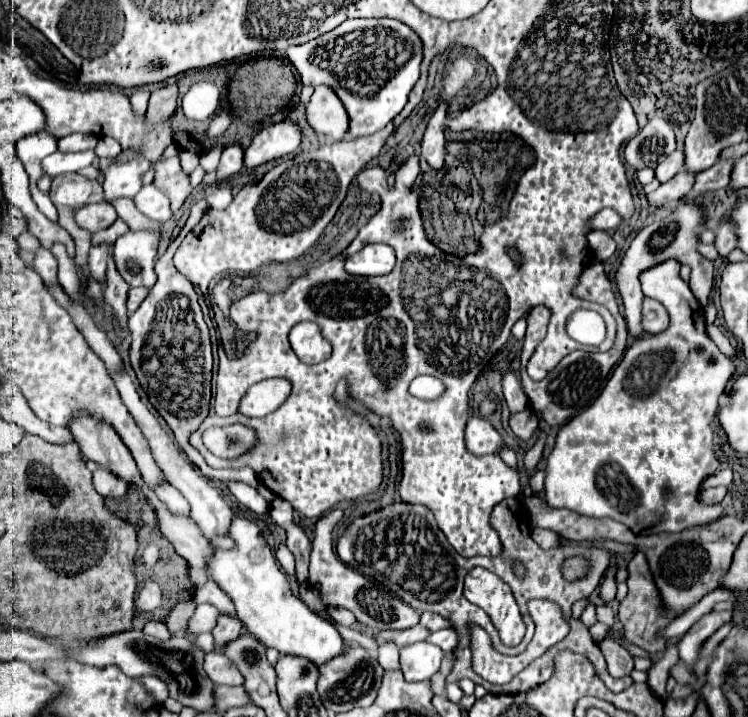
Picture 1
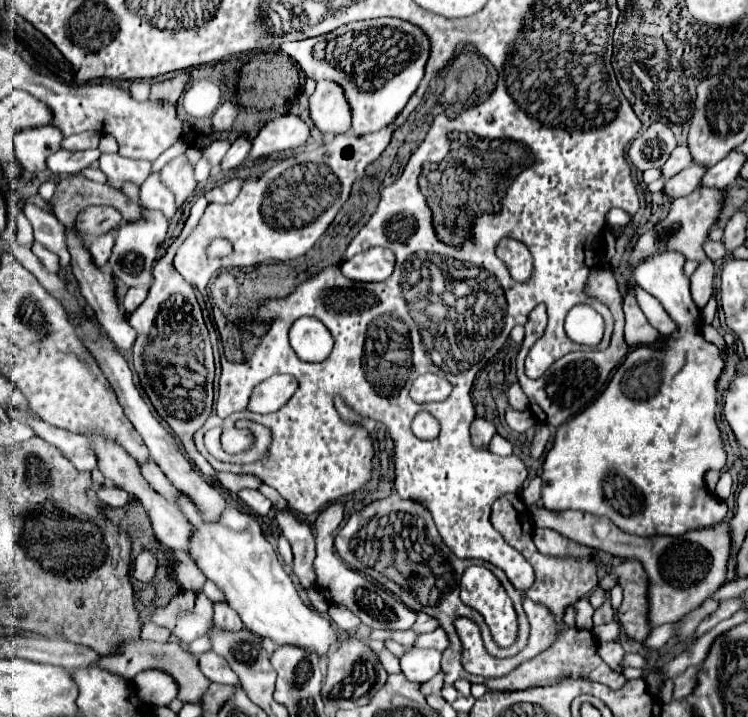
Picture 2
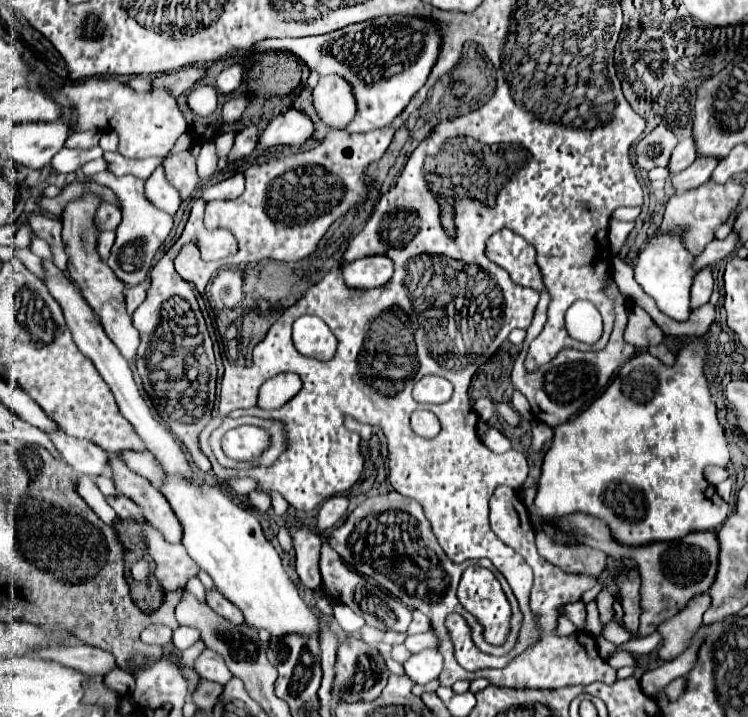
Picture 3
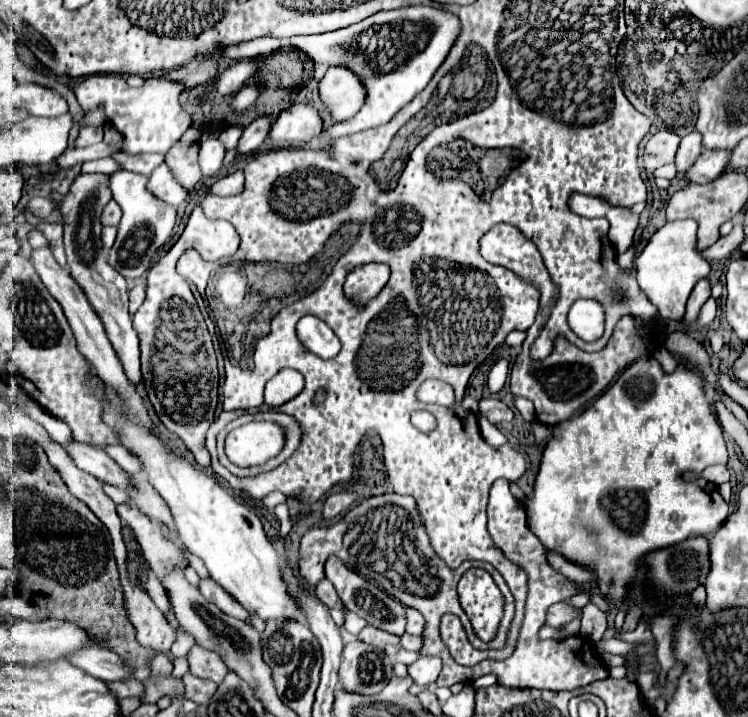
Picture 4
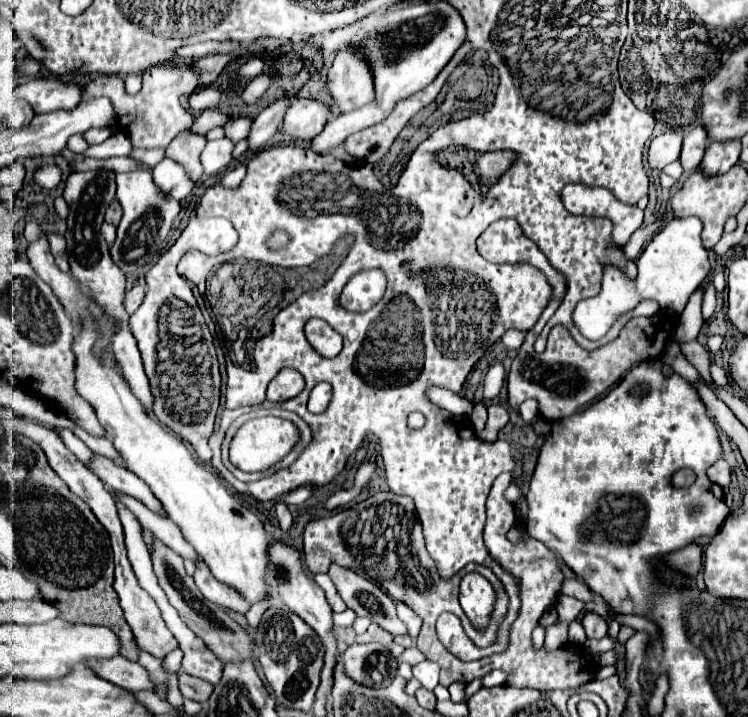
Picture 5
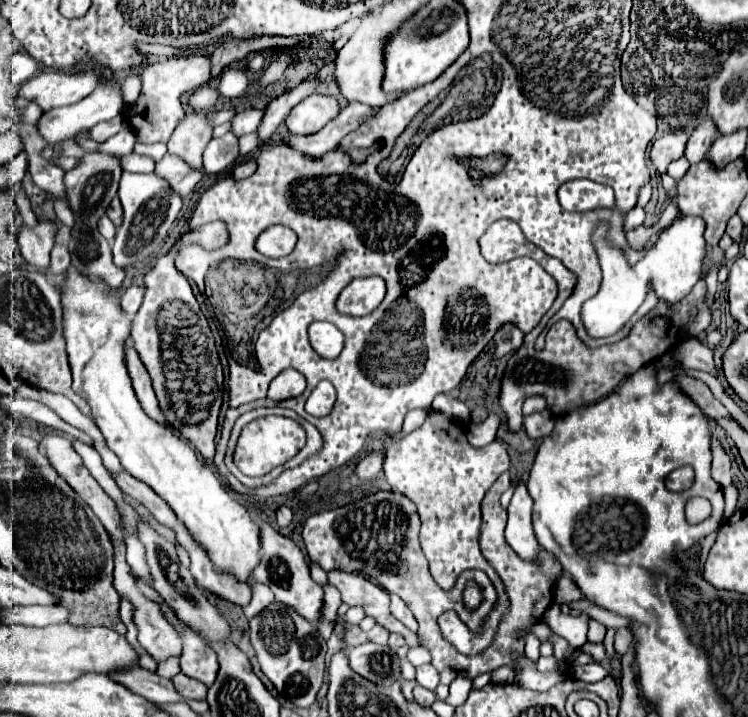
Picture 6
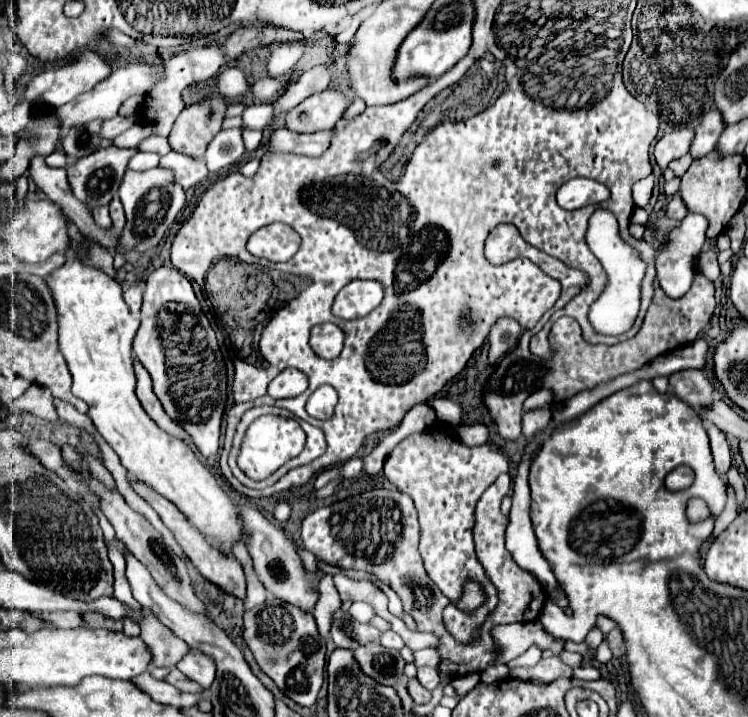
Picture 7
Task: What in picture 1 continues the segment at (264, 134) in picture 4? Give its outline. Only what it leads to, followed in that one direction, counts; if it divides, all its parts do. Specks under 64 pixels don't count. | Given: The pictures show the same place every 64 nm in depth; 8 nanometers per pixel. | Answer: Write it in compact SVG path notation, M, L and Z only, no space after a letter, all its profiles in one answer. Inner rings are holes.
M228 146L228 148L224 148L220 164L216 168L216 182L224 182L230 176L238 174L240 168L244 166L242 164L242 156L244 156L244 150L240 146Z

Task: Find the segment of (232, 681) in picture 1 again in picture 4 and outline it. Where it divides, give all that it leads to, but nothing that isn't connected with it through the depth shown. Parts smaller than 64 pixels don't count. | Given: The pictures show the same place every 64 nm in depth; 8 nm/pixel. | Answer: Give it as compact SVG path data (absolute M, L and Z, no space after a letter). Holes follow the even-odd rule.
M194 644L190 648L188 662L190 662L192 674L196 674L198 678L212 680L216 684L220 684L228 674L228 666L220 660L220 656L216 652L208 652L208 650L200 648L198 644Z

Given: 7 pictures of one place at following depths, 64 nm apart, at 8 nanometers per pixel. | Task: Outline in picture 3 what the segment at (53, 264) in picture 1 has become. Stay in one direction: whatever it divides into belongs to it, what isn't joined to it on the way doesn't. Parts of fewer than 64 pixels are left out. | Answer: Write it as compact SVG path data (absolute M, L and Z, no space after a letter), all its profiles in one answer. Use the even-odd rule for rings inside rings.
M36 236L32 238L32 244L30 244L30 250L36 254L36 256L40 256L42 260L54 260L54 256L52 256L52 252L50 252L50 248L48 248L48 244L44 244L42 240L38 240Z

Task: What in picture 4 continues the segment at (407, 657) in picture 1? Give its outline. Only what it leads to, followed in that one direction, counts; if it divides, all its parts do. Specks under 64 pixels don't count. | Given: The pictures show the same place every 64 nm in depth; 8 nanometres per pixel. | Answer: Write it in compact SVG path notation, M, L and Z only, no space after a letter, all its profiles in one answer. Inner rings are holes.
M420 656L416 662L408 666L408 676L420 686L430 686L436 682L440 670L442 660L438 656Z

